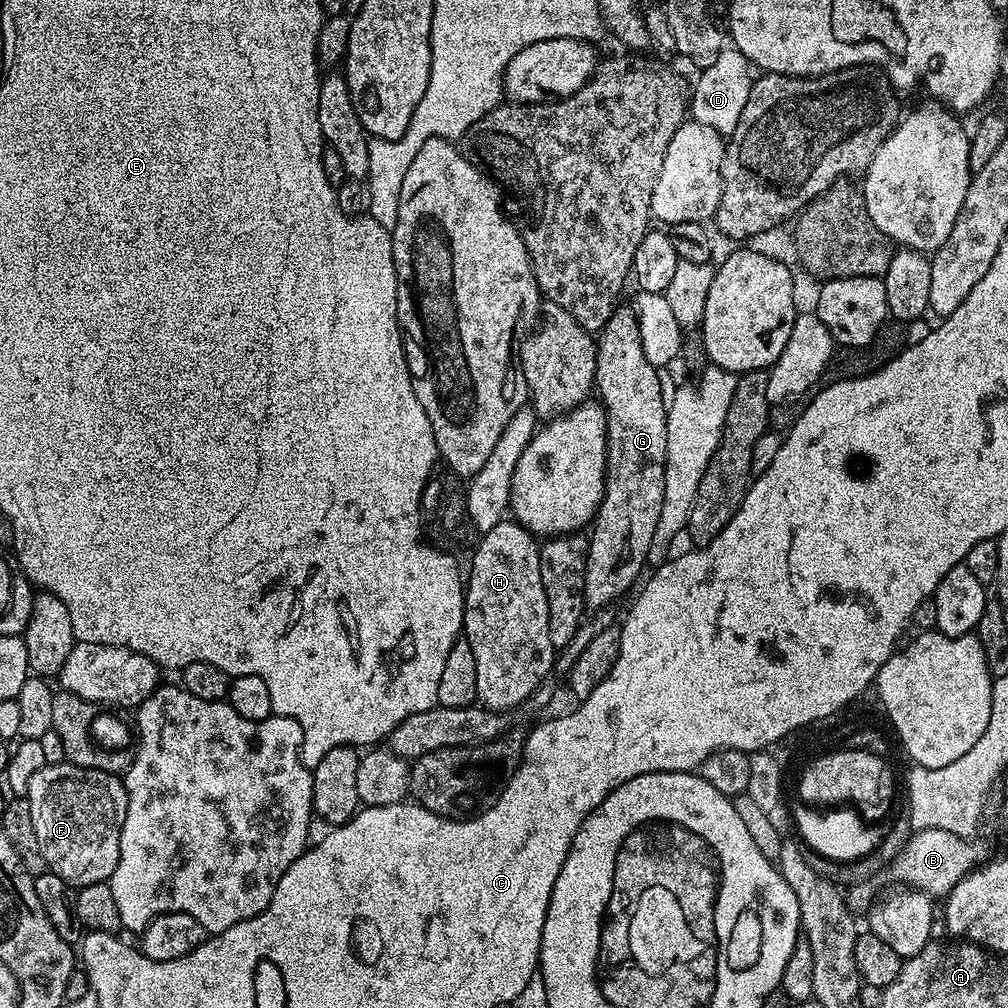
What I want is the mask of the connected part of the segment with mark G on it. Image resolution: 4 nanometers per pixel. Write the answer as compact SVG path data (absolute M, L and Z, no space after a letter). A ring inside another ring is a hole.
M617 307L612 313L610 322L598 334L596 340L596 382L595 387L598 389L599 403L604 409L604 415L608 418L608 472L604 476L604 497L600 503L600 509L596 511L596 518L590 525L590 535L588 536L588 557L582 562L582 601L585 609L604 610L615 602L619 596L627 594L632 583L636 579L641 579L640 571L646 568L648 564L648 551L654 542L654 530L658 530L658 518L662 518L662 498L666 490L666 418L668 417L668 405L666 403L666 392L664 396L664 384L660 381L661 373L642 354L642 334L638 330L636 313L631 307Z

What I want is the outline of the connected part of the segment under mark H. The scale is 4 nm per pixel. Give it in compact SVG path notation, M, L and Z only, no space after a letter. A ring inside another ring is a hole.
M505 518L479 539L480 545L472 556L472 569L466 572L462 636L470 642L470 650L474 650L474 663L478 669L477 701L492 712L504 714L509 711L507 708L519 709L534 690L549 679L548 671L552 664L554 668L557 663L558 652L550 642L548 603L540 569L541 545L537 537L520 524Z

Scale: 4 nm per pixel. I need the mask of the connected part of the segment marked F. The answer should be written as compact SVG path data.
M67 762L62 764L45 764L42 770L38 770L38 774L34 774L34 778L30 778L30 786L28 787L26 798L30 802L30 814L34 821L34 834L38 834L38 846L42 846L42 858L46 858L51 872L58 874L68 885L76 890L91 884L102 884L111 881L114 874L114 866L118 866L120 835L122 834L122 826L126 818L126 806L128 805L128 795L124 789L124 781L119 775L103 772L102 770L94 770L93 768L83 768L77 764L69 764Z

